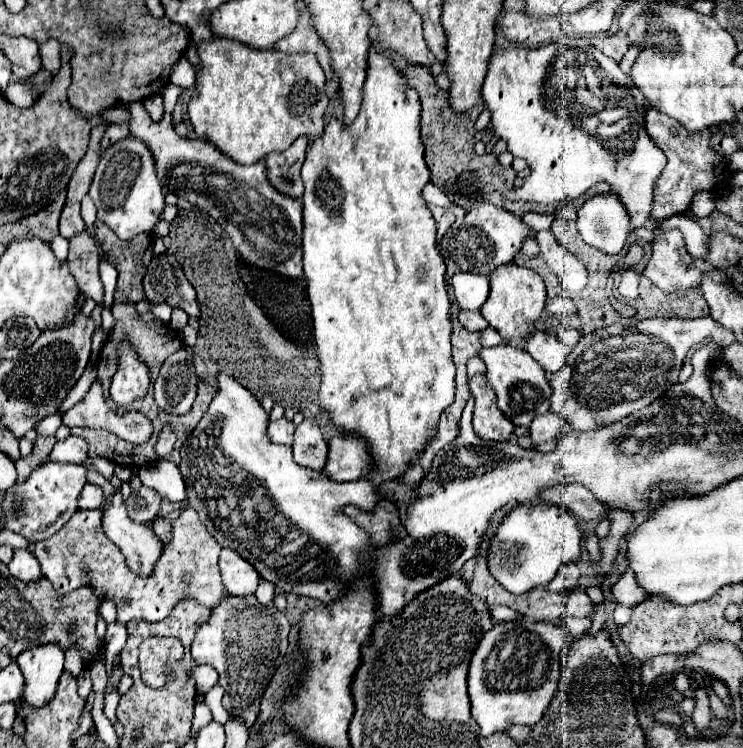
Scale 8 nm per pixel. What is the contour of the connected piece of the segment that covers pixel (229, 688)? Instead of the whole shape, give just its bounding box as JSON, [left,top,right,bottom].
[191,596,291,732]

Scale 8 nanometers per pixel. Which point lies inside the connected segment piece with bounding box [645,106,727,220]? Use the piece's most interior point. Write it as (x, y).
(691, 162)

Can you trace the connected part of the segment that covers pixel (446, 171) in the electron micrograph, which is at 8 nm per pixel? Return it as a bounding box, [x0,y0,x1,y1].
[403,66,551,218]

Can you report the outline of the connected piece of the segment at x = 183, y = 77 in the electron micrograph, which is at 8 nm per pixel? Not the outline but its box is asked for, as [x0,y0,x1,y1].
[171,56,195,88]

